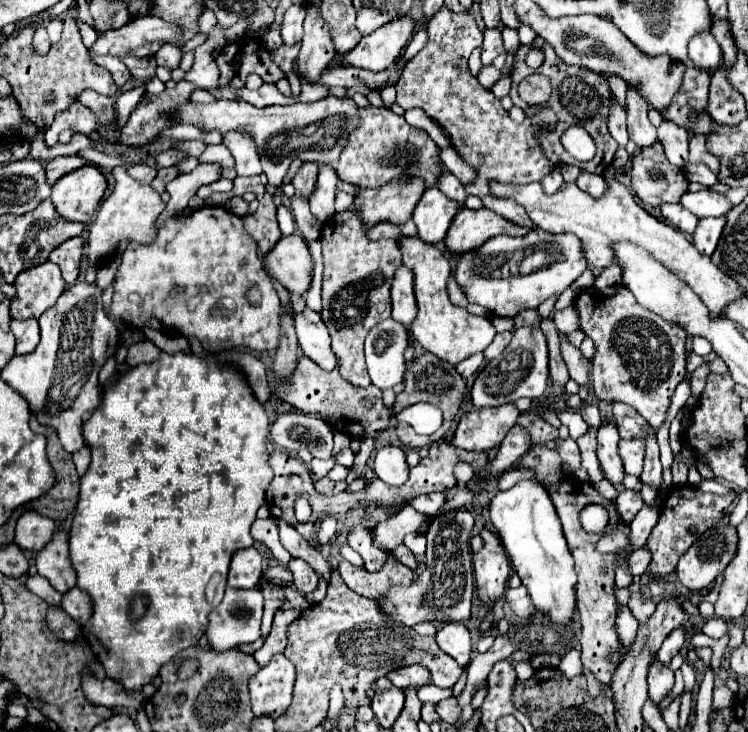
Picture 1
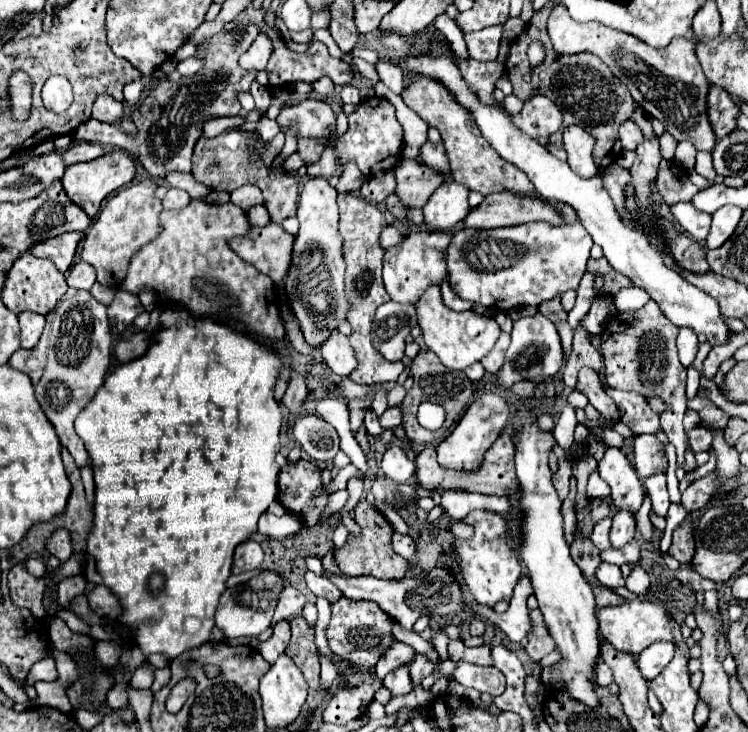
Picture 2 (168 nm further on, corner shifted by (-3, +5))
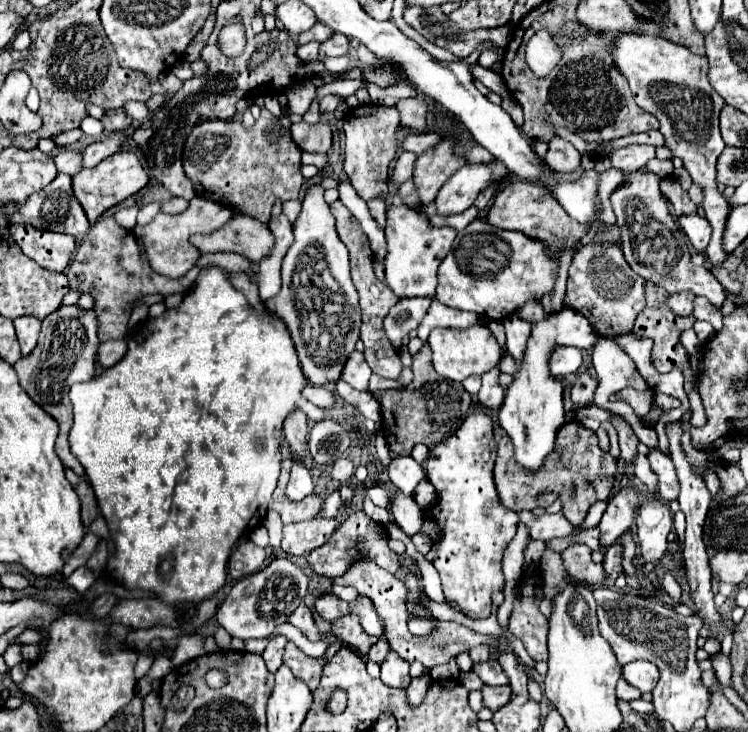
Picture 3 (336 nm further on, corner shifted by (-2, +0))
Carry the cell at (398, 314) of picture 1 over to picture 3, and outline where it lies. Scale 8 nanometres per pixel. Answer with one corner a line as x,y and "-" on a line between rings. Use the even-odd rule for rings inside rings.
393,196
387,208
387,256
385,256
385,282
399,298
433,298
437,288
437,268
451,248
457,232
449,226
435,228
429,218
411,210
399,196

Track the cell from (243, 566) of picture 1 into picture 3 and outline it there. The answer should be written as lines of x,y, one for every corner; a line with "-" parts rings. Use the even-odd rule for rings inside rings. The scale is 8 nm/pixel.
249,540
241,542
241,544
237,544
237,548
233,550
233,554
229,558
229,576
239,580
239,578
259,572
263,568
265,558
267,558
267,552
263,548
255,546

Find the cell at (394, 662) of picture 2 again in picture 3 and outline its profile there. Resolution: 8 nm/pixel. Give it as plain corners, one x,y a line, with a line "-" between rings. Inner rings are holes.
379,638
373,646
371,646
371,650
369,650
369,660
373,660
373,662
377,662
377,664
381,664
383,660
385,660
385,656
389,654
389,642
385,640
385,638

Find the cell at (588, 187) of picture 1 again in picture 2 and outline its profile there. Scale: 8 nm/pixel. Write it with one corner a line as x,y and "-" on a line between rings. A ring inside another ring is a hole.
570,125
564,129
564,149
568,151
568,163
572,171
580,177
594,177
598,167
592,161
594,137
580,129
578,125

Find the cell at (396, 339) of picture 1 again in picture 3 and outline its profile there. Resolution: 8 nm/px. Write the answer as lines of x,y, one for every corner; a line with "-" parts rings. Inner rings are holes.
403,298
387,314
383,328
389,342
399,348
401,338
415,330
431,306
431,298

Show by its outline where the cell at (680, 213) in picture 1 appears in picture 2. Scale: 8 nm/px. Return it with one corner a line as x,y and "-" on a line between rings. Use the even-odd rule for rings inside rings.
676,203
672,205
674,219
684,227
684,231
696,241
704,241
710,229
712,217
708,213
700,213
692,203

